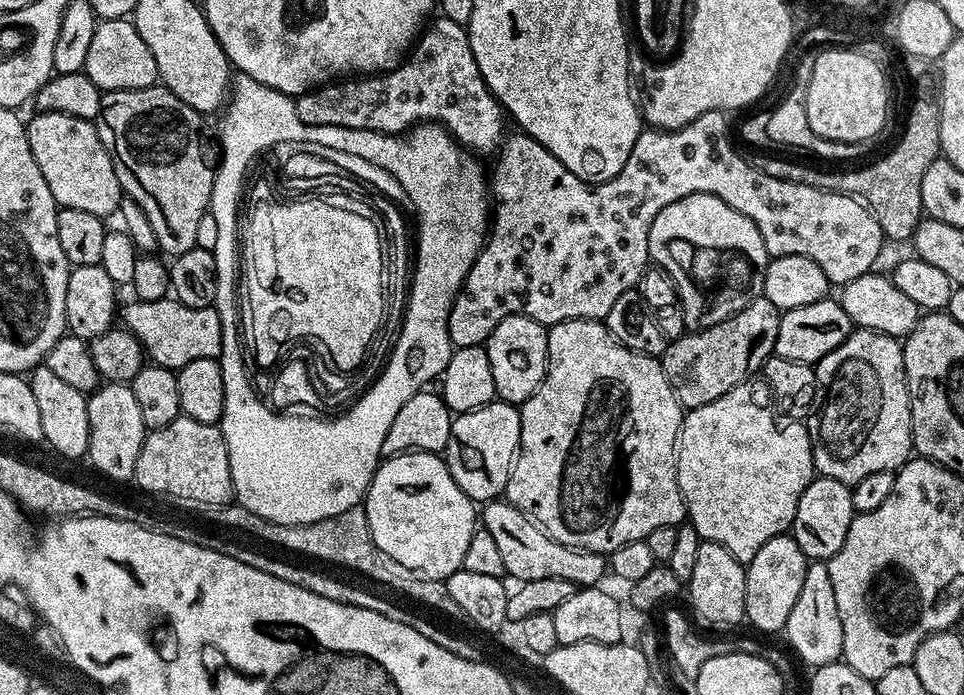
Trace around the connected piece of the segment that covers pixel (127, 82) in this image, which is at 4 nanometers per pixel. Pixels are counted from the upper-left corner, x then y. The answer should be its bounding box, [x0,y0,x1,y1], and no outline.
[83,18,158,92]

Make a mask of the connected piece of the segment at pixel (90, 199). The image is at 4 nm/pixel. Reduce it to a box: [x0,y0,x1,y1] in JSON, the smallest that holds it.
[26,111,122,218]

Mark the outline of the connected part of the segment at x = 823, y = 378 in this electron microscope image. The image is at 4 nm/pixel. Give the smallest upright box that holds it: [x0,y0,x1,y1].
[806,328,914,486]

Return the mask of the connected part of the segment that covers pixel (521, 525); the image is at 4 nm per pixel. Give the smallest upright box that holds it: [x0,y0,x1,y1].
[482,502,606,588]

